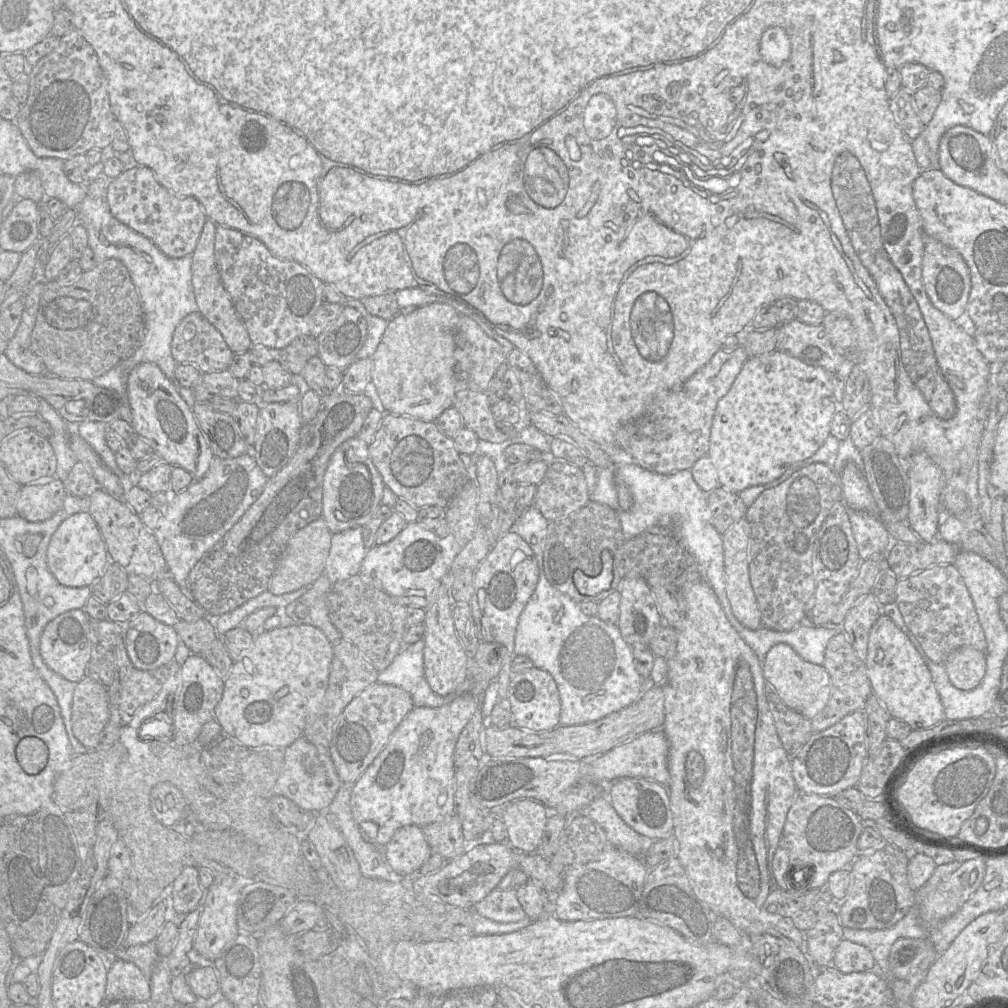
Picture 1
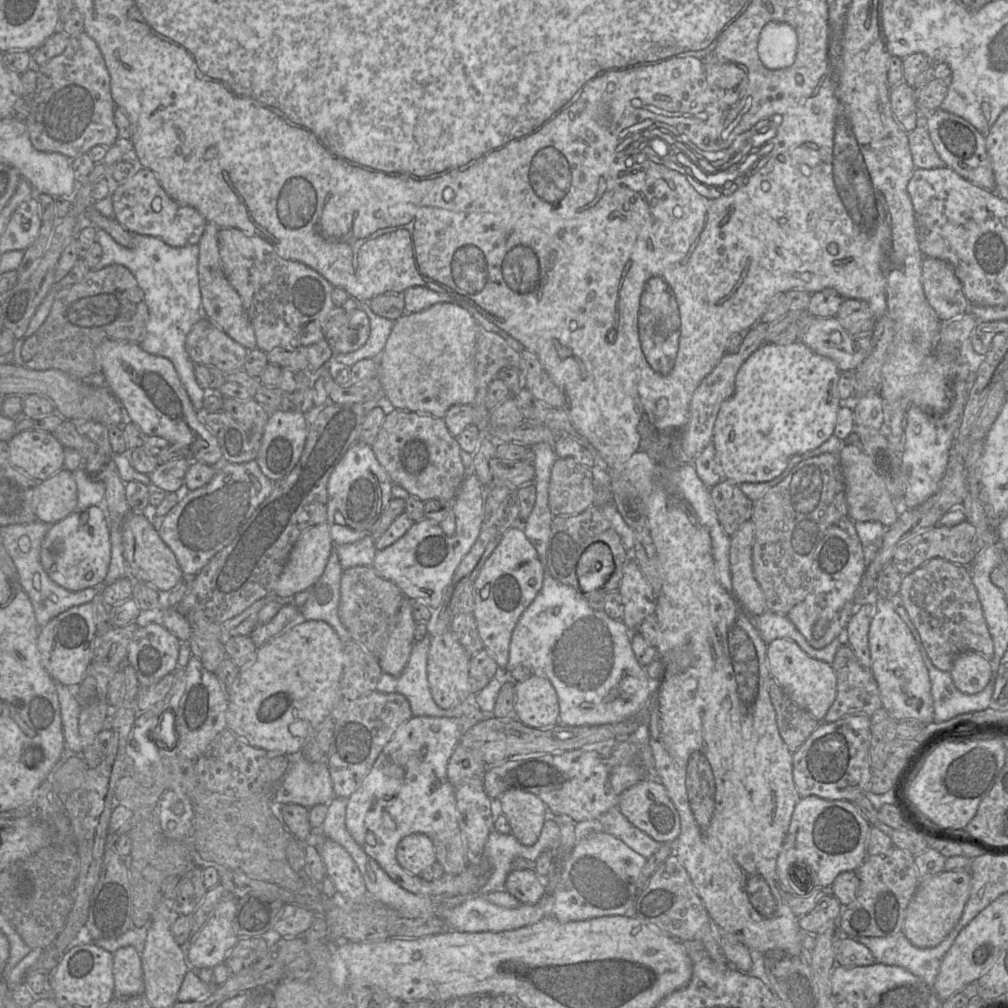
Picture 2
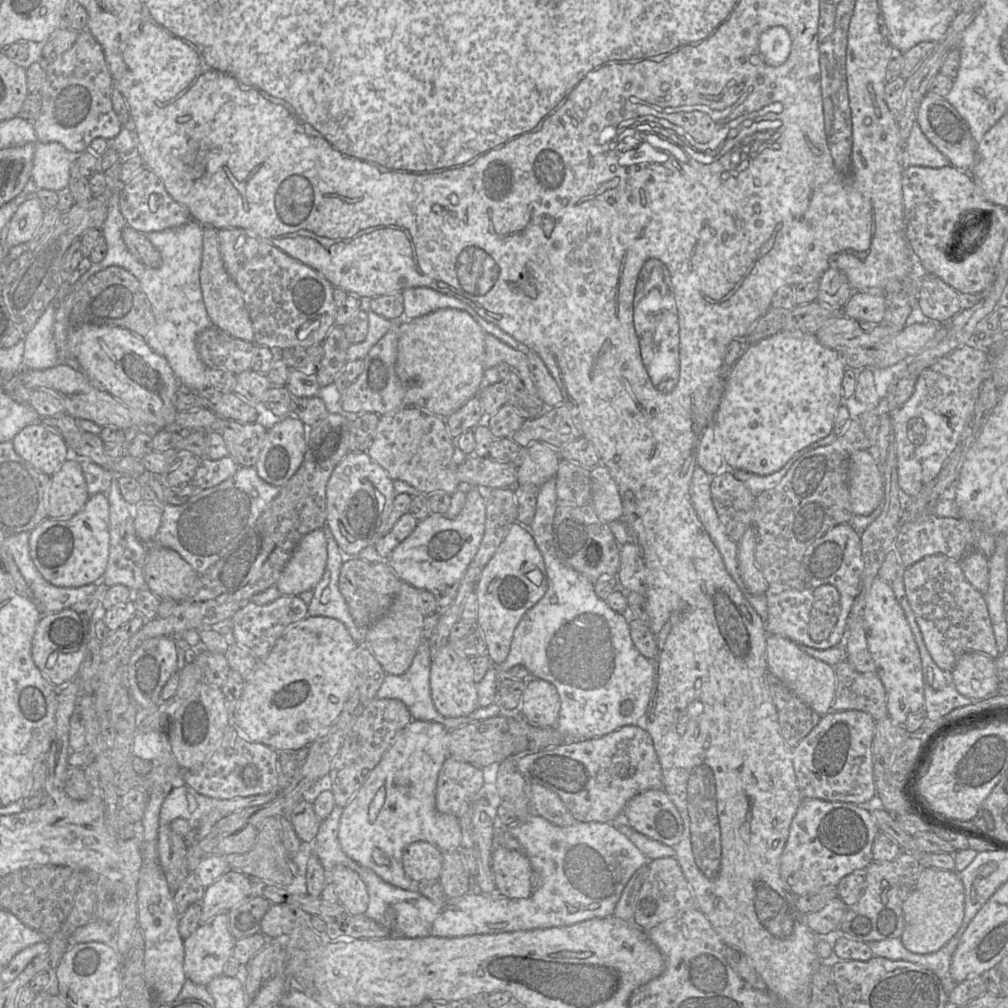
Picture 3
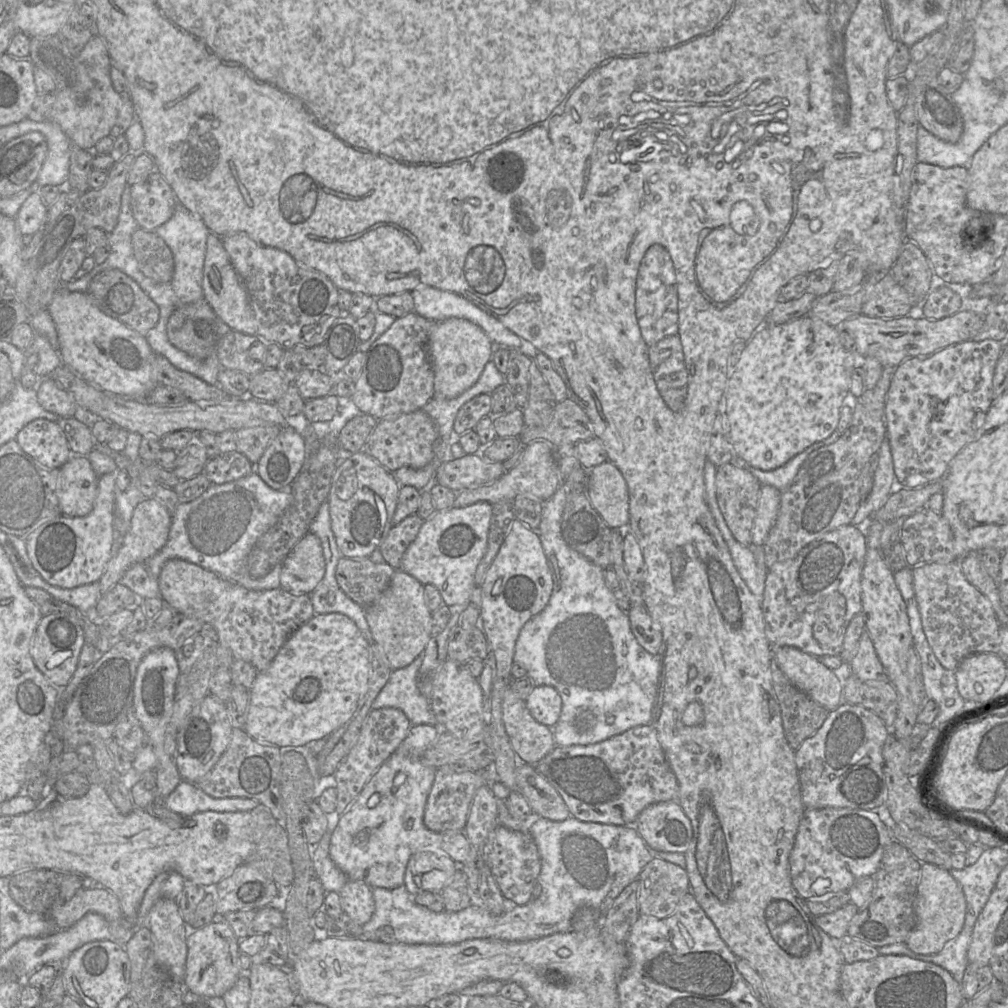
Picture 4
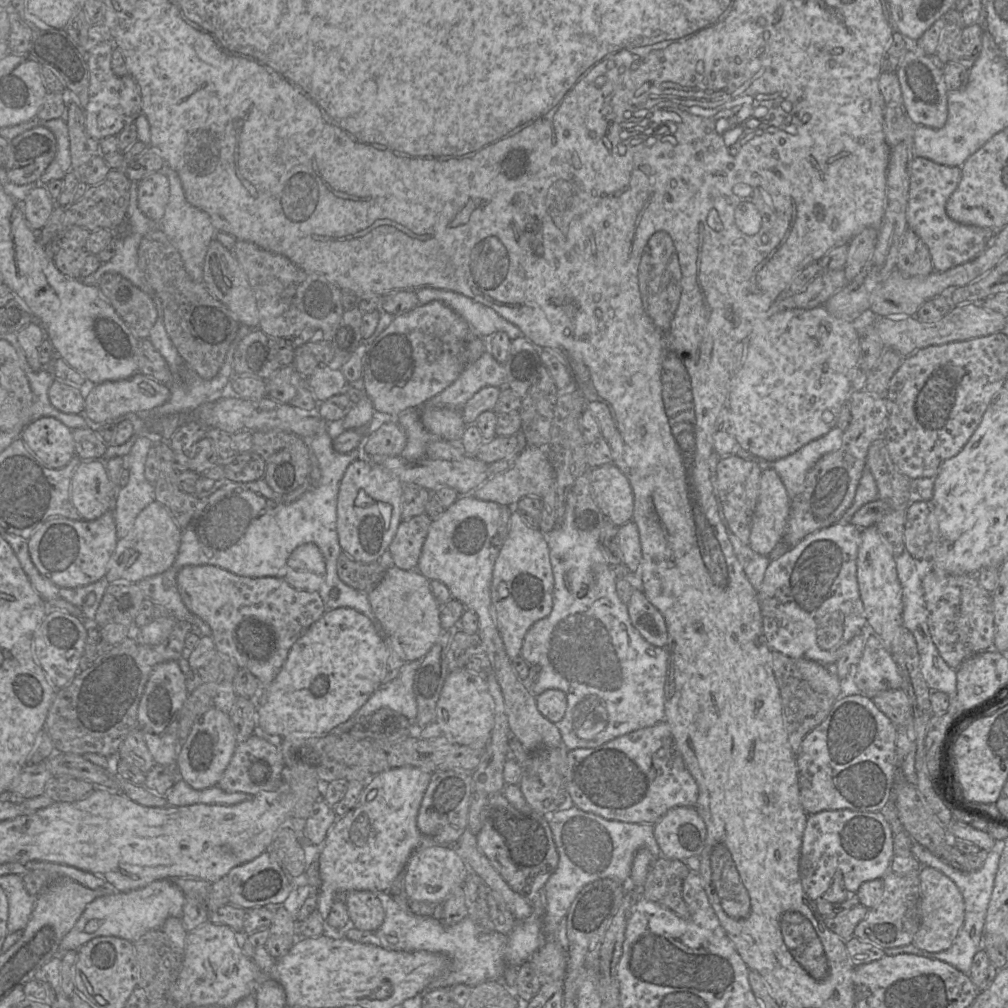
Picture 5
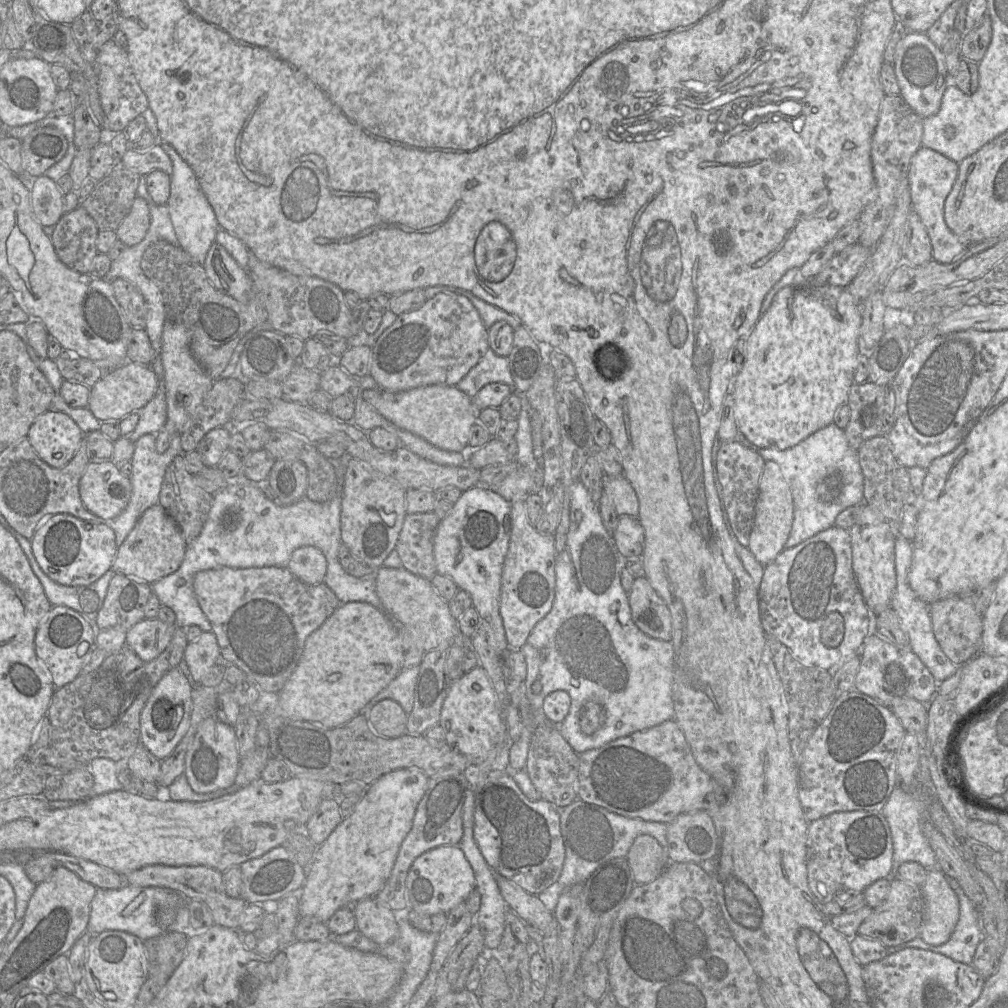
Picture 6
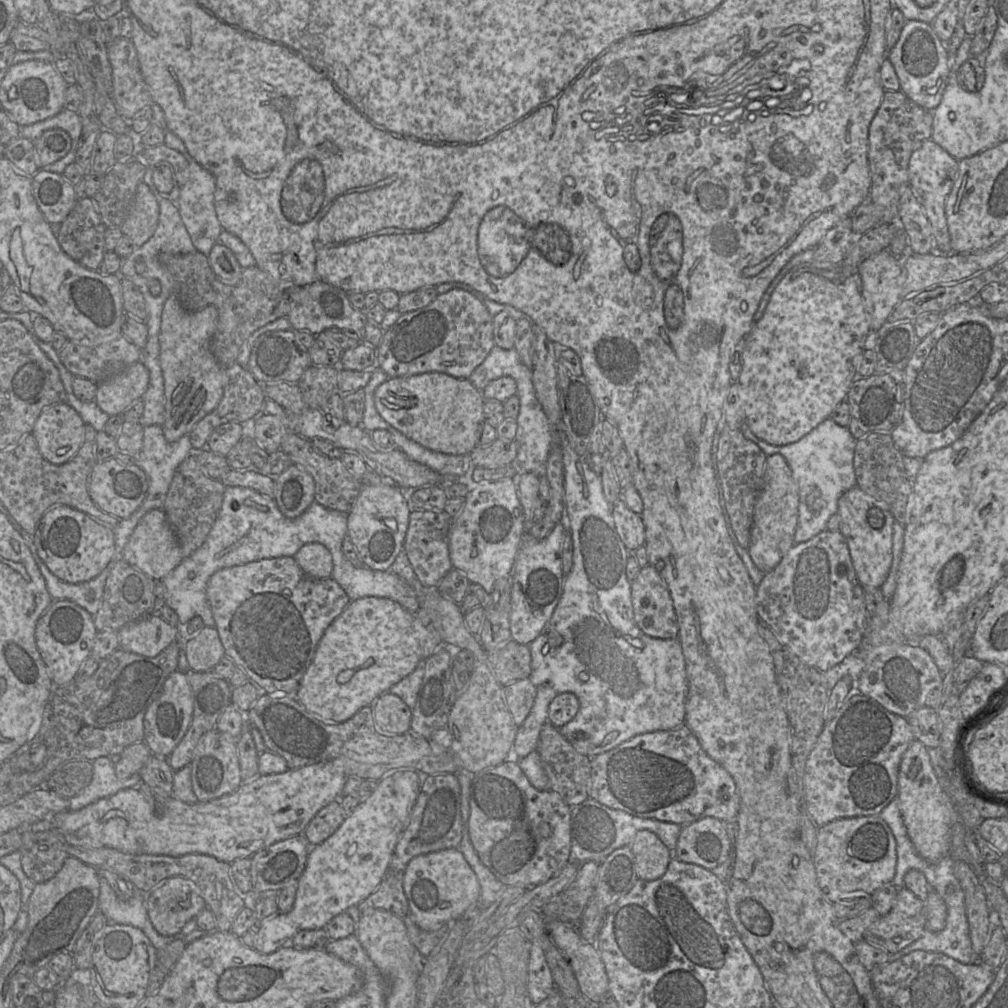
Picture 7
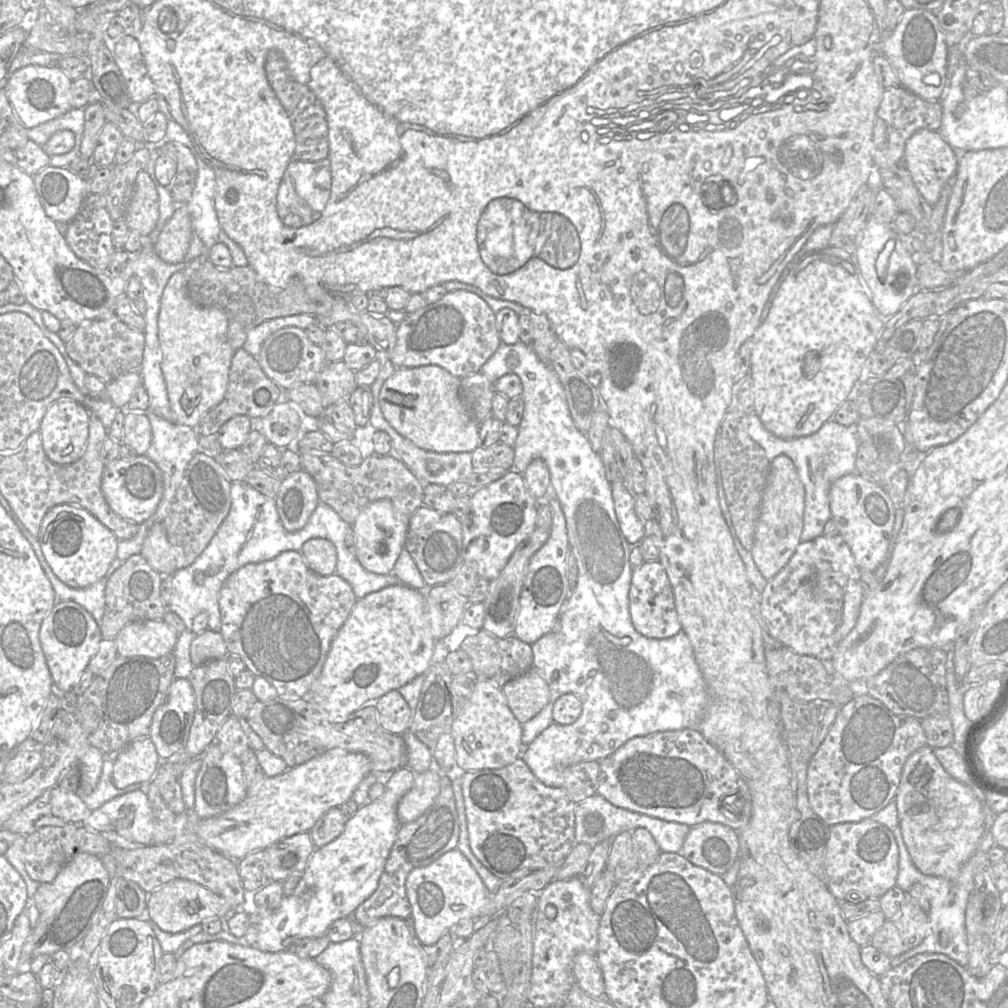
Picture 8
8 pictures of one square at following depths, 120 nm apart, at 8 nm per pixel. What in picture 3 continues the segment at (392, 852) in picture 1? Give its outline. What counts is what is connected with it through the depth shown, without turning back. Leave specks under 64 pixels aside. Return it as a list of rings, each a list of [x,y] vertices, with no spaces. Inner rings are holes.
[[[426,841],[413,842],[406,846],[402,853],[405,873],[418,883],[439,879],[443,859],[443,852]]]

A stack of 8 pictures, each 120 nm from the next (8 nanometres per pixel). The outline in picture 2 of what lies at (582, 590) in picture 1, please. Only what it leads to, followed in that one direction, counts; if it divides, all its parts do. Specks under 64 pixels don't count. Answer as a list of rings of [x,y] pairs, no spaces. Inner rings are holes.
[[[602,542],[591,544],[582,554],[576,569],[579,585],[583,591],[598,590],[614,570],[610,548]]]

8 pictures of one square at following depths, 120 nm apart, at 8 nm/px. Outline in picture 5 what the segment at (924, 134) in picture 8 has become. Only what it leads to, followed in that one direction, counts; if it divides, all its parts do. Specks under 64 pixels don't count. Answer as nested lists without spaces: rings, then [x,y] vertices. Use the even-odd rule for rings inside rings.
[[[915,157],[910,167],[909,200],[906,211],[908,228],[927,246],[934,271],[944,272],[980,255],[990,244],[995,232],[988,228],[953,221],[946,213],[946,203],[961,180],[961,167],[937,164]]]

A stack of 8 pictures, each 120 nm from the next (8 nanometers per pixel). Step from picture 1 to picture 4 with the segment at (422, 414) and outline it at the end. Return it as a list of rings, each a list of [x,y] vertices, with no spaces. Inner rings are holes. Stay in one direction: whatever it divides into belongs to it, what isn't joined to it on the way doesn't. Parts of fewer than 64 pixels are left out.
[[[450,318],[433,324],[427,343],[427,355],[434,373],[434,396],[453,399],[470,388],[491,360],[494,344],[486,333],[473,322]]]

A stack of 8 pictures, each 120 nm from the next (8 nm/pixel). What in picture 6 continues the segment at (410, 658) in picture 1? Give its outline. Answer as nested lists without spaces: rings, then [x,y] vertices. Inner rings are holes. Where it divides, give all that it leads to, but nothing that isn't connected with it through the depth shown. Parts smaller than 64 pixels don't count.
[[[420,665],[403,669],[399,674],[378,694],[376,694],[361,710],[360,713],[369,718],[372,707],[382,699],[389,698],[397,701],[409,714],[413,709],[414,690]]]

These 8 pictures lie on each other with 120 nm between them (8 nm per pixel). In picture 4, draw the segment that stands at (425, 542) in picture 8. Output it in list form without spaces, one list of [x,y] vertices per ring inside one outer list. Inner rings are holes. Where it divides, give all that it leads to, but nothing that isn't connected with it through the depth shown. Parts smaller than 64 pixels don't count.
[[[416,513],[406,517],[389,531],[380,544],[379,551],[384,560],[395,570],[401,570],[401,559],[409,545],[415,540],[424,520]]]

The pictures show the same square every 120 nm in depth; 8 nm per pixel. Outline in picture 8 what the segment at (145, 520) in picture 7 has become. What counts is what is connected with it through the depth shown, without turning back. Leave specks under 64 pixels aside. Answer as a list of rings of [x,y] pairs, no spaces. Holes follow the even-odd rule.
[[[162,522],[155,523],[148,531],[140,555],[162,576],[173,575],[177,570],[173,548]]]

